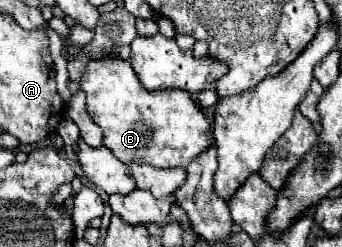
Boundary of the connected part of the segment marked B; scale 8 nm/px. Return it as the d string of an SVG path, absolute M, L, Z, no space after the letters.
M112 55L90 59L80 77L80 89L86 93L88 115L102 129L104 147L126 165L188 167L196 155L212 145L210 123L188 93L182 89L148 93L124 59Z

